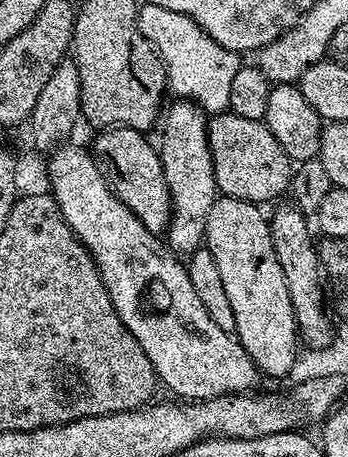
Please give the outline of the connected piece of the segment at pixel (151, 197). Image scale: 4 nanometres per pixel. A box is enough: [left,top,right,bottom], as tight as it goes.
[91,128,173,235]

